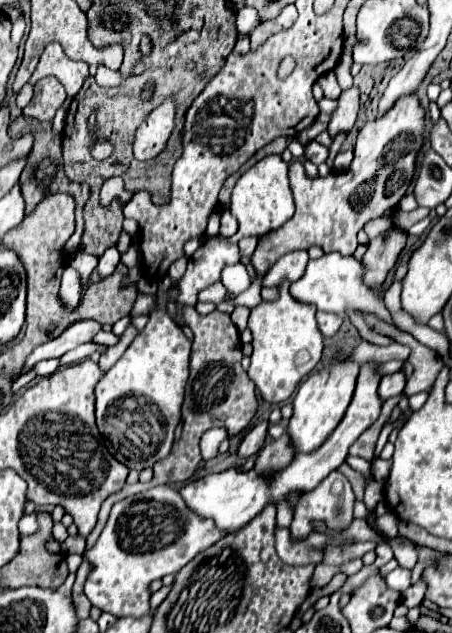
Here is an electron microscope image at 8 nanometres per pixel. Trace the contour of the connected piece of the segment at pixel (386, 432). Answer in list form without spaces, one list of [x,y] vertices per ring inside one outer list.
[[[402,413],[400,418],[398,418],[398,420],[396,420],[396,422],[392,422],[390,424],[387,423],[384,425],[384,427],[381,430],[380,436],[378,438],[377,444],[376,444],[373,459],[376,459],[380,456],[382,449],[384,448],[385,444],[388,442],[388,437],[389,437],[391,431],[402,422],[402,420],[405,418],[405,416],[406,416],[406,414]]]

